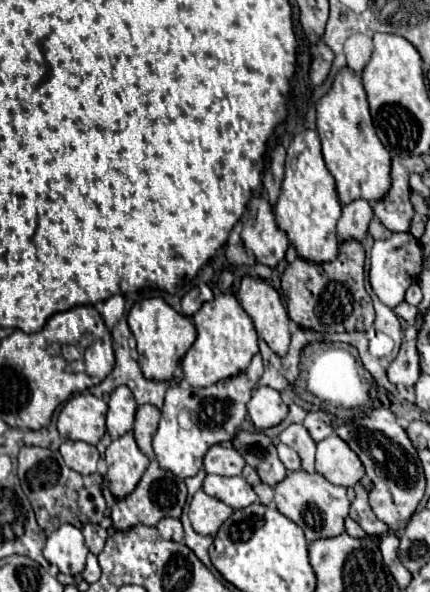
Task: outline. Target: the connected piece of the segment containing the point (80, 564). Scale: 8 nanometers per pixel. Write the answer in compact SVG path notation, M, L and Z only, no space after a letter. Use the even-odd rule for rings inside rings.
M62 524L44 546L44 558L56 564L62 574L80 574L86 566L88 548L84 544L82 532L72 524Z

